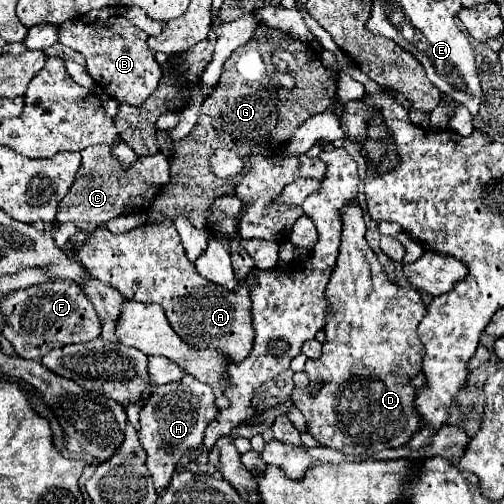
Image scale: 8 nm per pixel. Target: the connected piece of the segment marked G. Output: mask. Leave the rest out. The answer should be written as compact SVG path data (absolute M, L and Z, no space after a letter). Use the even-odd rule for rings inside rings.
M267 27L267 41L261 41L253 37L249 43L241 45L231 53L231 57L223 65L223 73L219 79L221 87L209 95L203 105L199 107L199 119L193 127L193 131L187 135L187 139L175 141L175 155L171 159L171 181L161 189L161 195L155 199L153 207L147 211L147 223L157 223L159 219L171 219L185 215L193 227L203 229L209 217L209 203L217 195L231 195L233 183L219 179L213 175L209 159L211 155L221 147L237 147L237 151L247 151L247 143L251 143L251 151L255 143L261 139L263 133L271 133L269 147L279 147L283 141L287 141L295 129L305 123L311 115L333 111L337 119L343 115L339 109L339 101L333 101L333 91L337 83L337 75L333 69L325 69L321 63L321 57L315 55L313 49L309 49L307 43ZM279 53L295 53L293 63L297 59L305 63L311 59L313 63L313 77L307 73L307 69L297 67L291 71L291 75L297 81L297 87L293 91L285 91L273 85L245 85L245 79L253 83L263 83L267 77L273 75L273 71L279 69ZM237 135L237 139L235 139ZM237 141L237 145L235 145Z

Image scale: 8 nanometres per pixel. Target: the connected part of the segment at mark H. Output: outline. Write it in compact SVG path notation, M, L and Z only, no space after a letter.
M185 373L179 381L155 387L153 395L145 403L139 415L139 441L147 451L147 469L155 481L155 489L163 491L173 477L179 457L189 449L203 443L205 427L215 419L219 407L215 405L215 393L209 385L197 381L193 375Z

